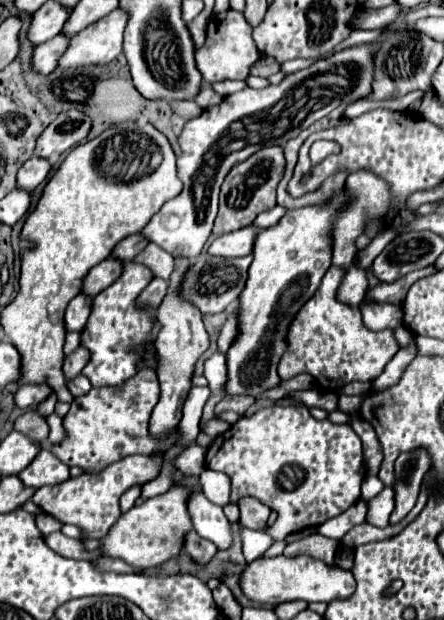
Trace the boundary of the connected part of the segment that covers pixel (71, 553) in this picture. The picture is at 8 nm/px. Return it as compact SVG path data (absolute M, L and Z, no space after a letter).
M51 532L45 536L45 544L57 552L63 558L73 558L73 560L97 560L103 556L101 548L97 550L85 550L81 540L71 540L63 532Z

